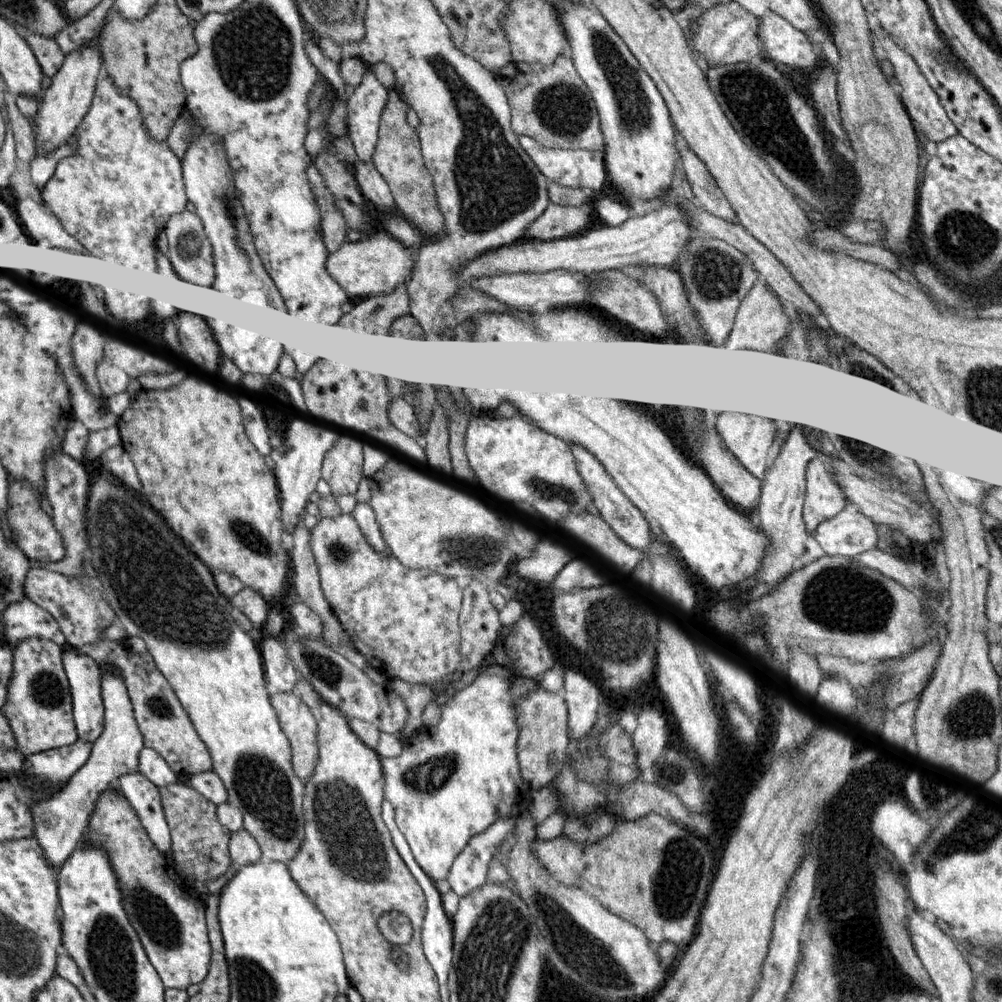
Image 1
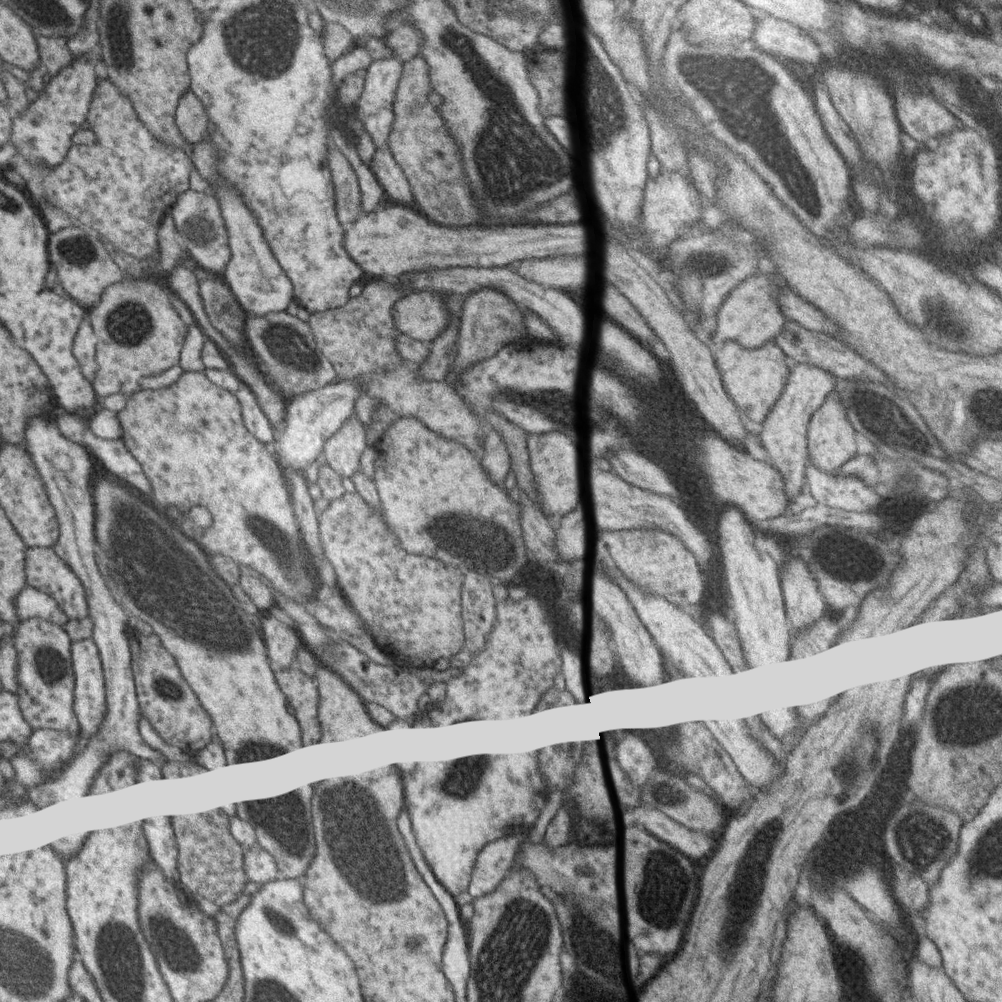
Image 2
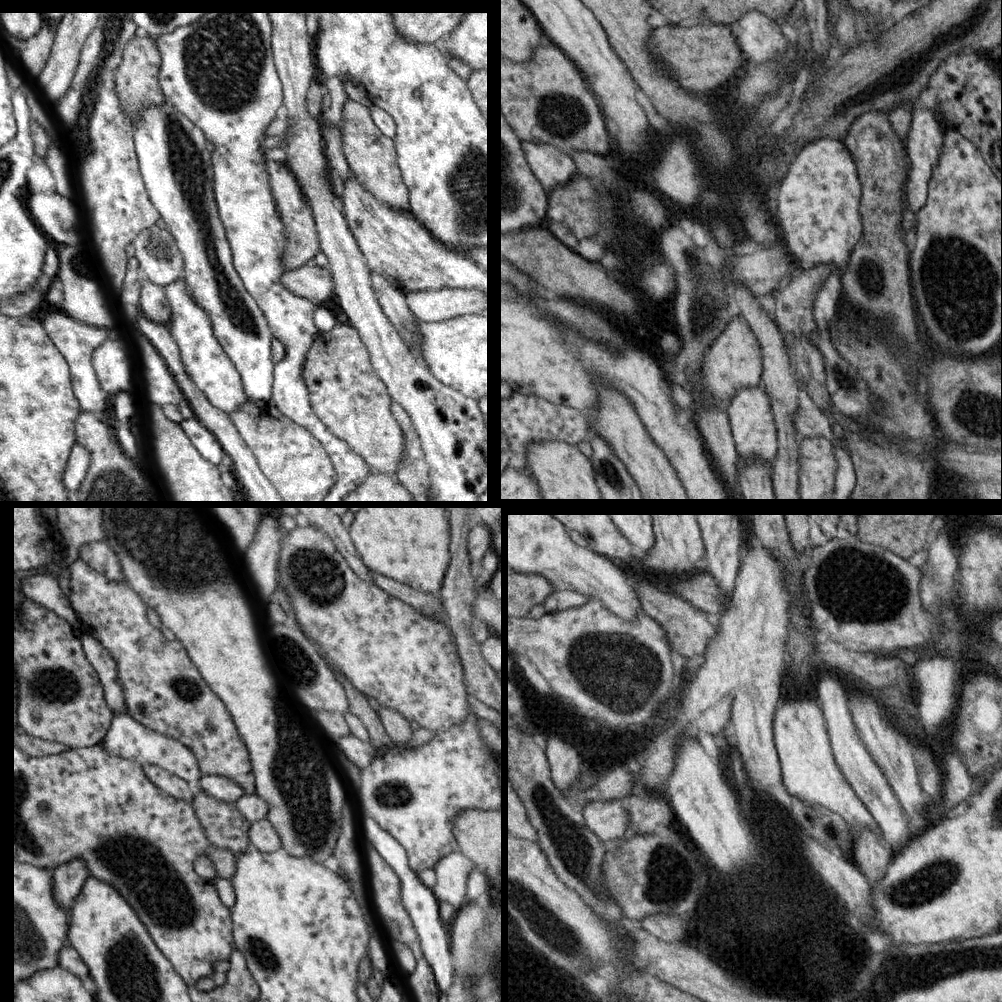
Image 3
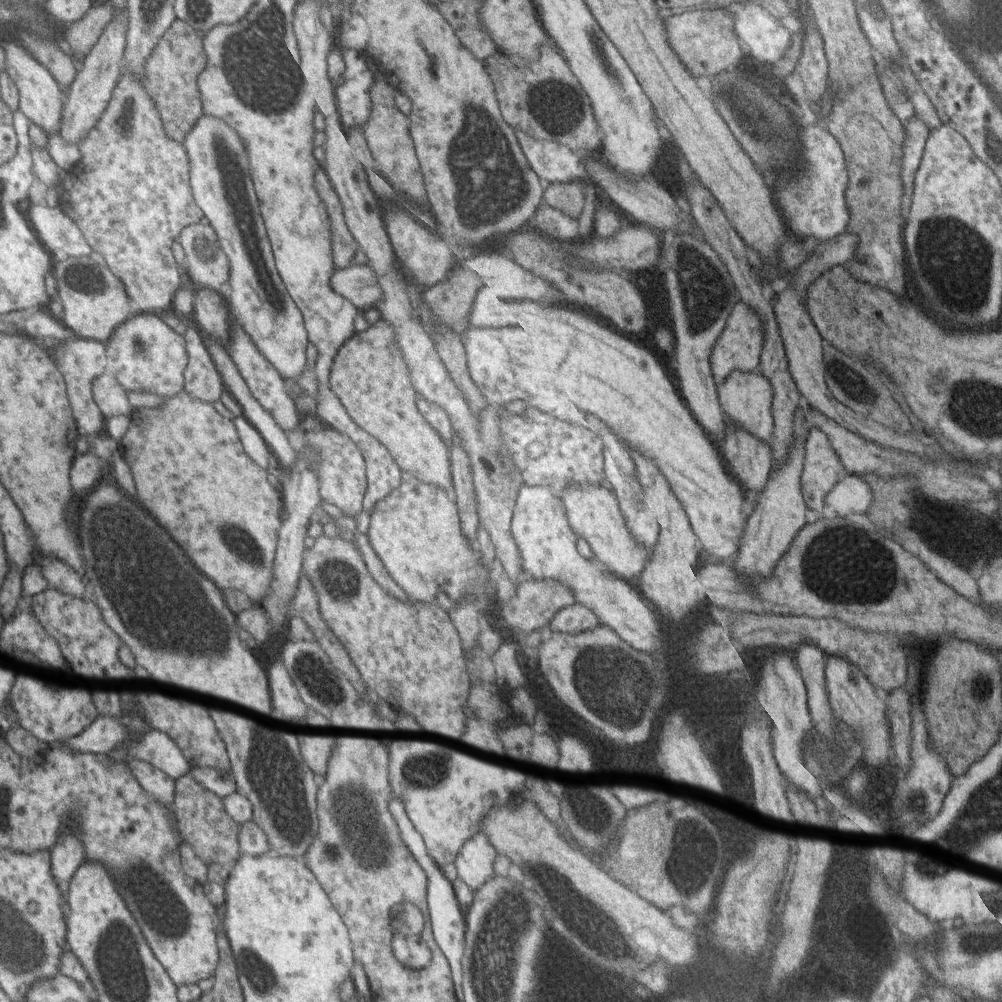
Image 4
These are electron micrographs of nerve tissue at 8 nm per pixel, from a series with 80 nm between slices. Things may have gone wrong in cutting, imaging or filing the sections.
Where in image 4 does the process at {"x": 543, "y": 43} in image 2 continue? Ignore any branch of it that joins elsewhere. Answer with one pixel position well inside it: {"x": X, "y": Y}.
{"x": 507, "y": 12}

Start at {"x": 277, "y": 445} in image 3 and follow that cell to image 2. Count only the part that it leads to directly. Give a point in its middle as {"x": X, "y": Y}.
{"x": 341, "y": 454}

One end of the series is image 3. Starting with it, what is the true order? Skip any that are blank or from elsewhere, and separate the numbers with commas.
3, 4, 1, 2

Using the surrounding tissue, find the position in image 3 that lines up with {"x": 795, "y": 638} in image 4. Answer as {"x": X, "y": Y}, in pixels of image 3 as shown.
{"x": 808, "y": 654}

